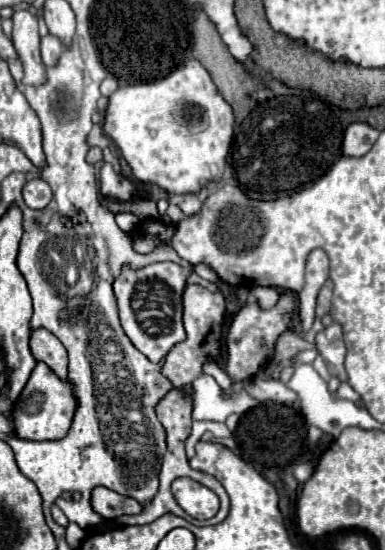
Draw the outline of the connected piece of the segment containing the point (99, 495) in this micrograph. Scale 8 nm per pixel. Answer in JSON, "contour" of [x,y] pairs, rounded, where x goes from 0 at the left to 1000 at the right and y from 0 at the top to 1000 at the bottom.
{"contour":[[[244,887],[239,895],[239,924],[265,942],[306,942],[317,935],[364,935],[369,916],[338,902],[317,902],[281,887]]]}

